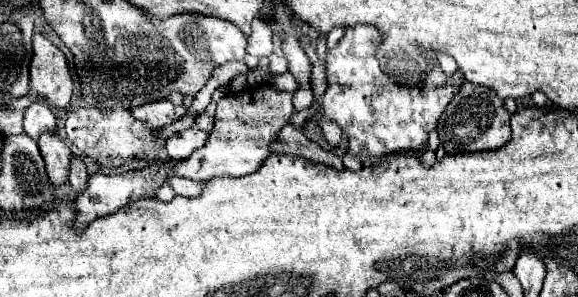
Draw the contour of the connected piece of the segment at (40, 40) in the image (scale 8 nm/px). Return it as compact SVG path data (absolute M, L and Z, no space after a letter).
M34 34L34 54L30 60L30 92L46 98L54 108L66 108L72 98L72 78L64 54L42 34Z

